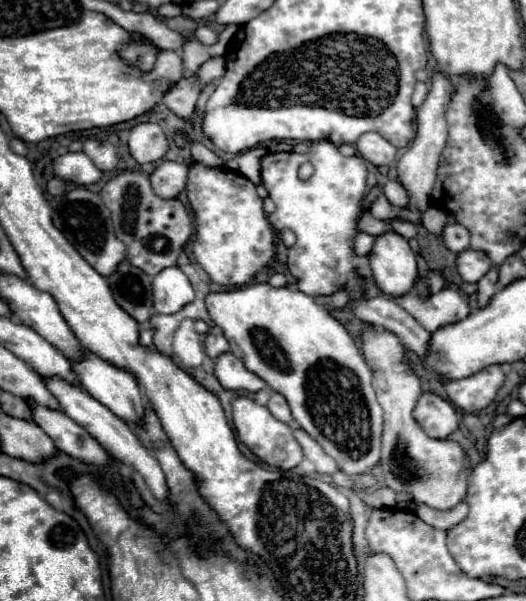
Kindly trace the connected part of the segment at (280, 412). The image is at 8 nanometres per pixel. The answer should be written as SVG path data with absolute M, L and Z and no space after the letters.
M274 392L274 394L270 396L270 400L268 400L268 408L270 408L270 412L272 412L278 420L282 420L282 422L286 422L286 424L290 424L290 422L292 422L290 406L286 404L286 398L284 398L282 394Z

